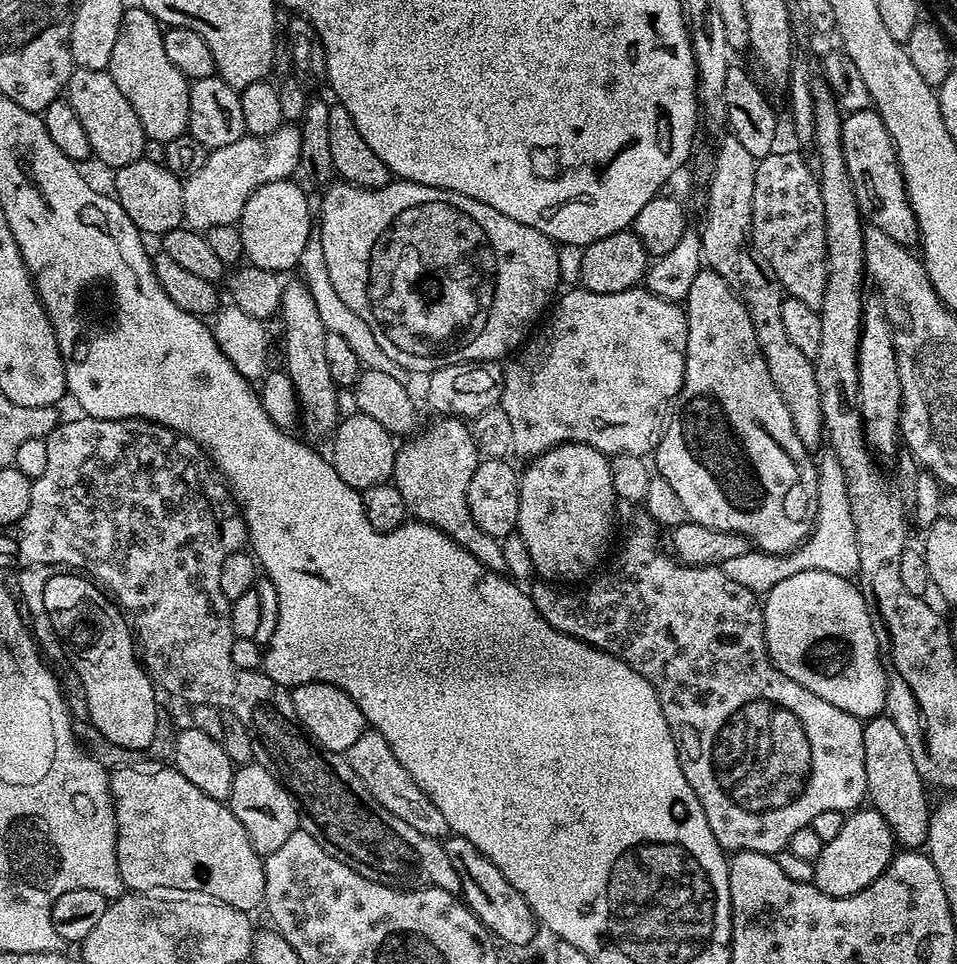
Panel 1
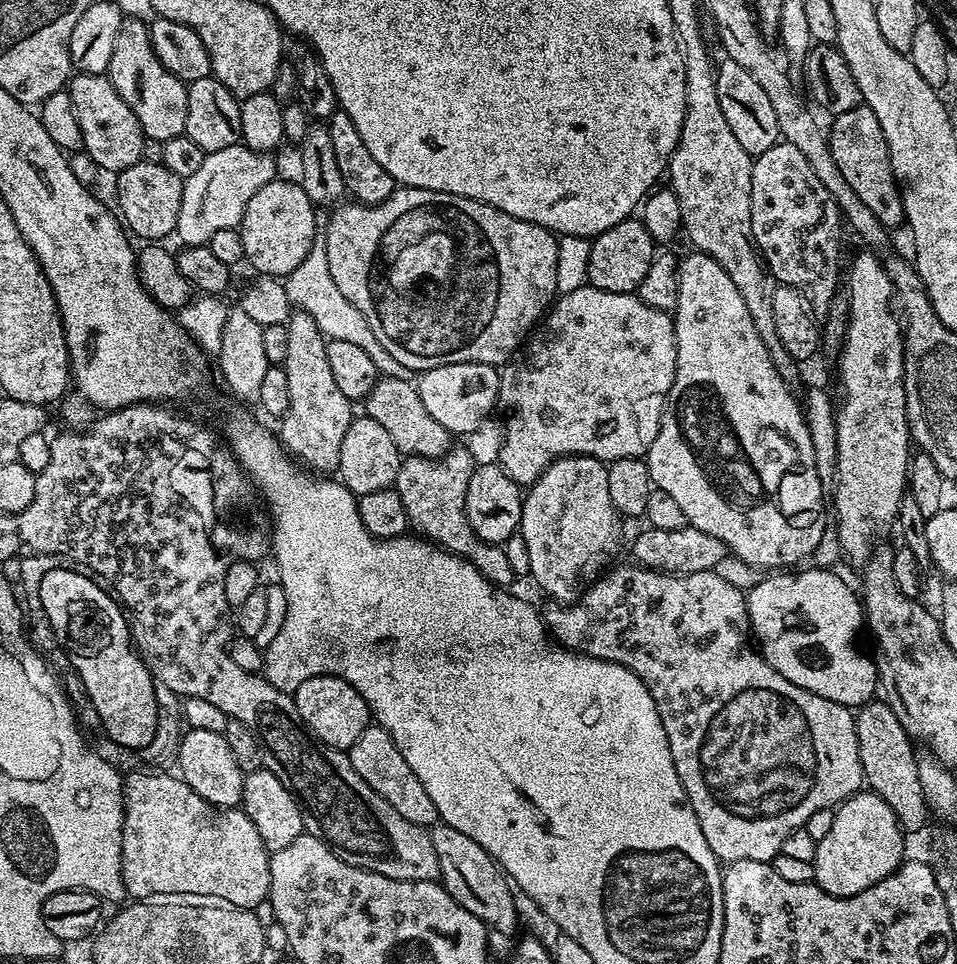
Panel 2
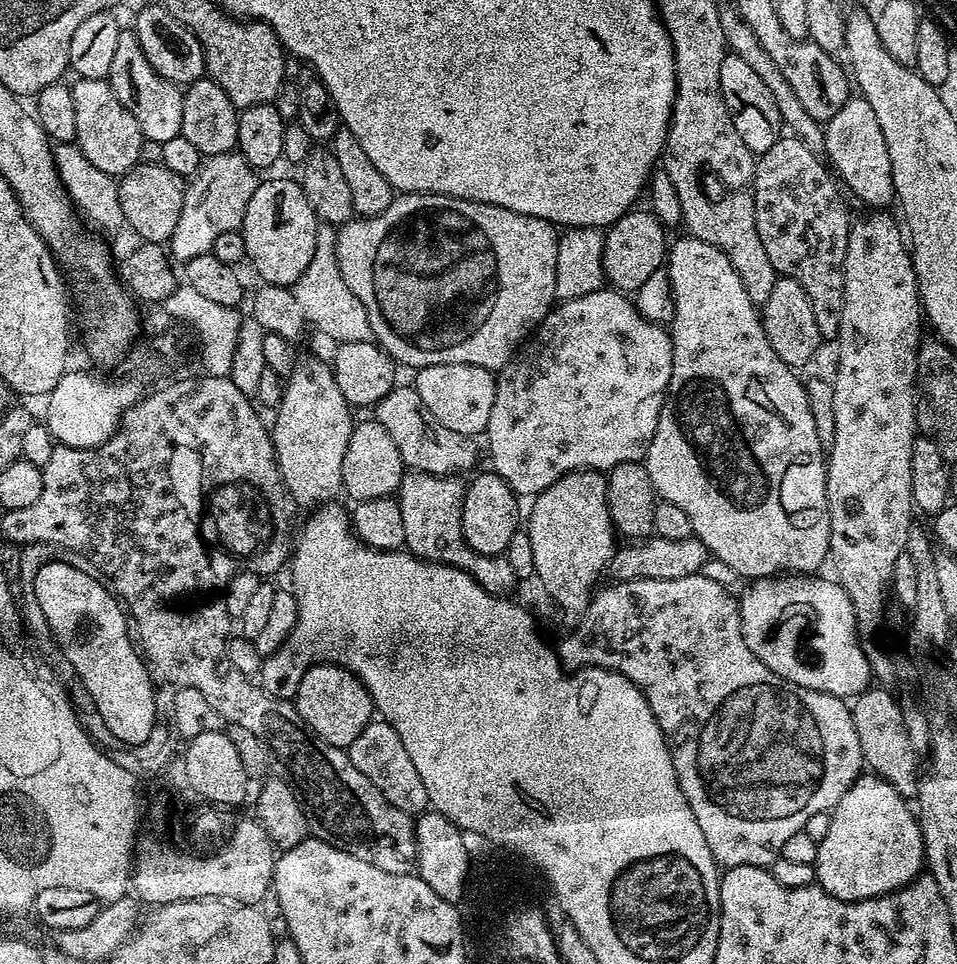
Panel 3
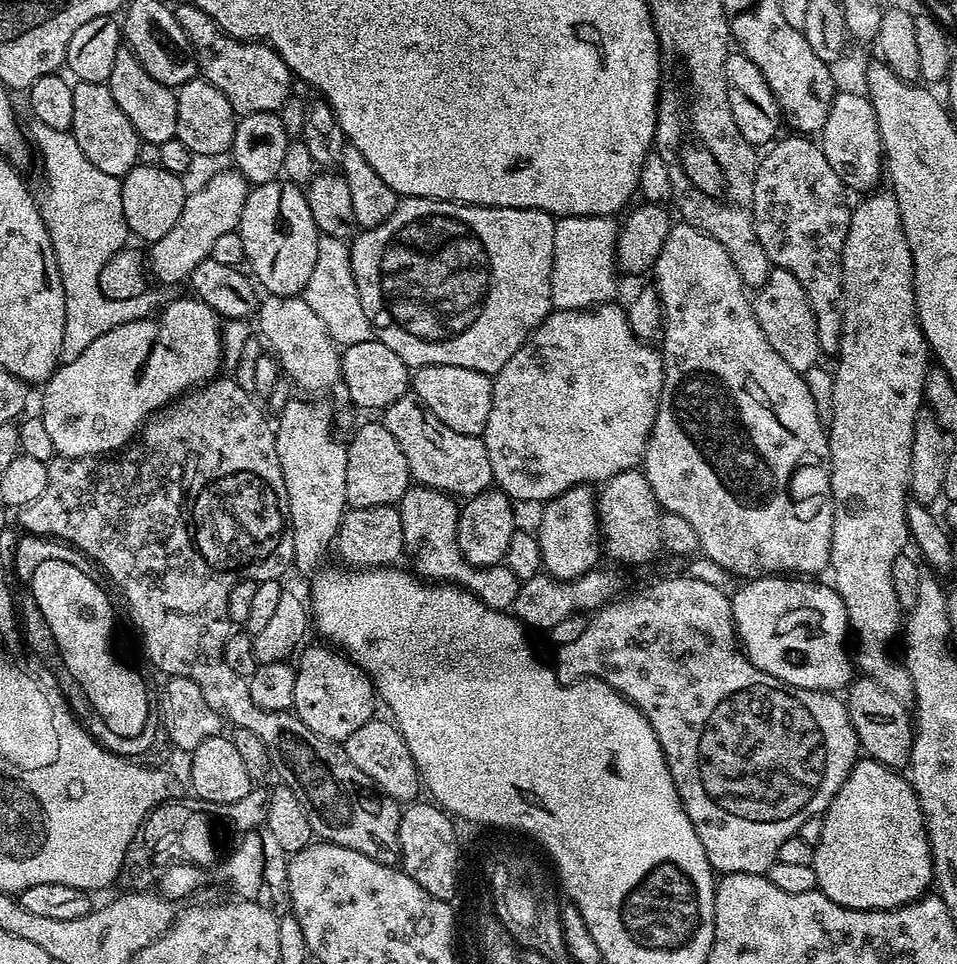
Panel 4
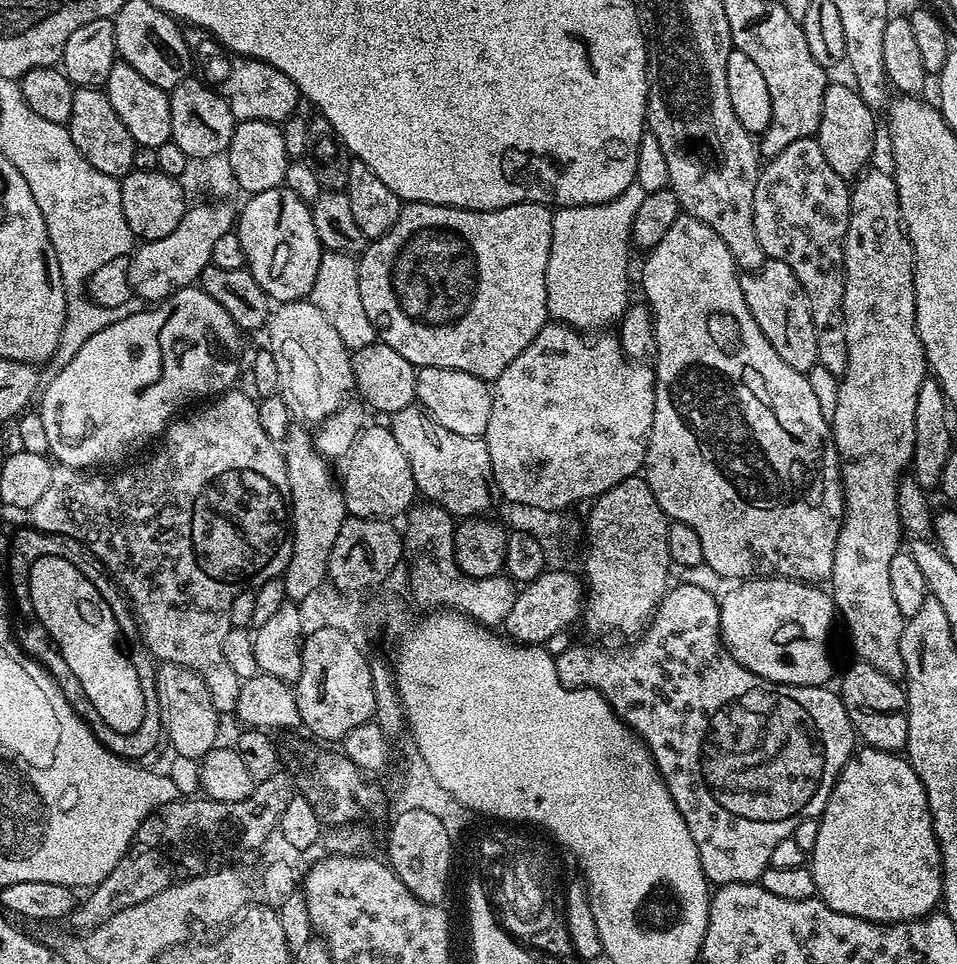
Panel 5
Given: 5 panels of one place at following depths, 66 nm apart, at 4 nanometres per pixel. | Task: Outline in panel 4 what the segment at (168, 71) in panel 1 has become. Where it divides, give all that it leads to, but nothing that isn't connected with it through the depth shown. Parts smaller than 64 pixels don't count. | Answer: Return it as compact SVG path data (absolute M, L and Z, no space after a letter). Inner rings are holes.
M121 46L114 58L114 70L110 70L108 89L114 94L114 102L122 106L122 114L130 118L130 126L140 135L145 144L161 144L176 139L178 126L178 106L176 92L162 82L150 78L138 62L138 58L127 47Z

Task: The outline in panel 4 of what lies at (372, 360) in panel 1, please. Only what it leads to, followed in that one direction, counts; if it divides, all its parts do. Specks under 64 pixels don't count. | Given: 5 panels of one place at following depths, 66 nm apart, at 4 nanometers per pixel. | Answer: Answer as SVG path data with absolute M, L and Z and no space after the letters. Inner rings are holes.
M321 235L318 258L314 258L314 274L310 274L310 282L306 282L302 293L306 306L310 306L322 320L322 326L326 326L328 337L340 346L366 342L374 336L370 318L366 318L366 310L362 310L362 298L358 298L358 286L354 286L348 249L349 245L343 239Z

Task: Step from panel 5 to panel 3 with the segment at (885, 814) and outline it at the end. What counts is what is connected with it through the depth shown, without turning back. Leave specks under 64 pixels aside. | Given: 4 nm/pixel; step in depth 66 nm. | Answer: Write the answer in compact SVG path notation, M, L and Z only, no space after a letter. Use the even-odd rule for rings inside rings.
M861 774L832 809L830 830L826 830L826 838L816 845L816 884L839 900L869 900L905 888L921 875L926 864L924 843L917 813L910 804L908 809L908 804L882 777Z

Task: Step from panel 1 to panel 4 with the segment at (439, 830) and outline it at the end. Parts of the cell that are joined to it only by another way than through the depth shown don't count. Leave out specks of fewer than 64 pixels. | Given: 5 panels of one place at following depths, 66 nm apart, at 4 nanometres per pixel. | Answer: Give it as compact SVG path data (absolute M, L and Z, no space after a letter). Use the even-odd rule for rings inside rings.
M373 718L366 722L366 726L358 726L350 738L342 742L342 747L346 758L362 770L362 774L367 780L371 780L375 787L379 788L384 795L397 802L412 802L416 796L422 792L422 781L420 772L416 768L414 758L410 758L410 750L402 738L402 734L391 719Z

